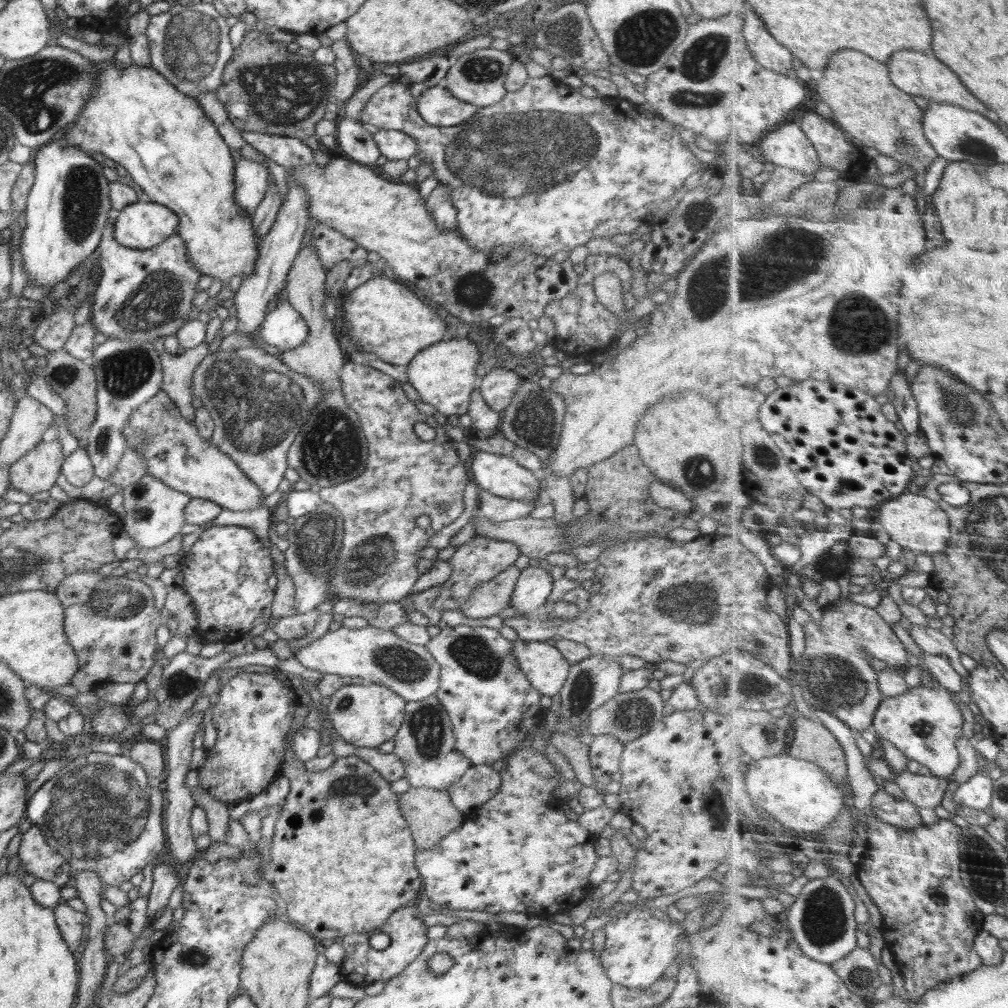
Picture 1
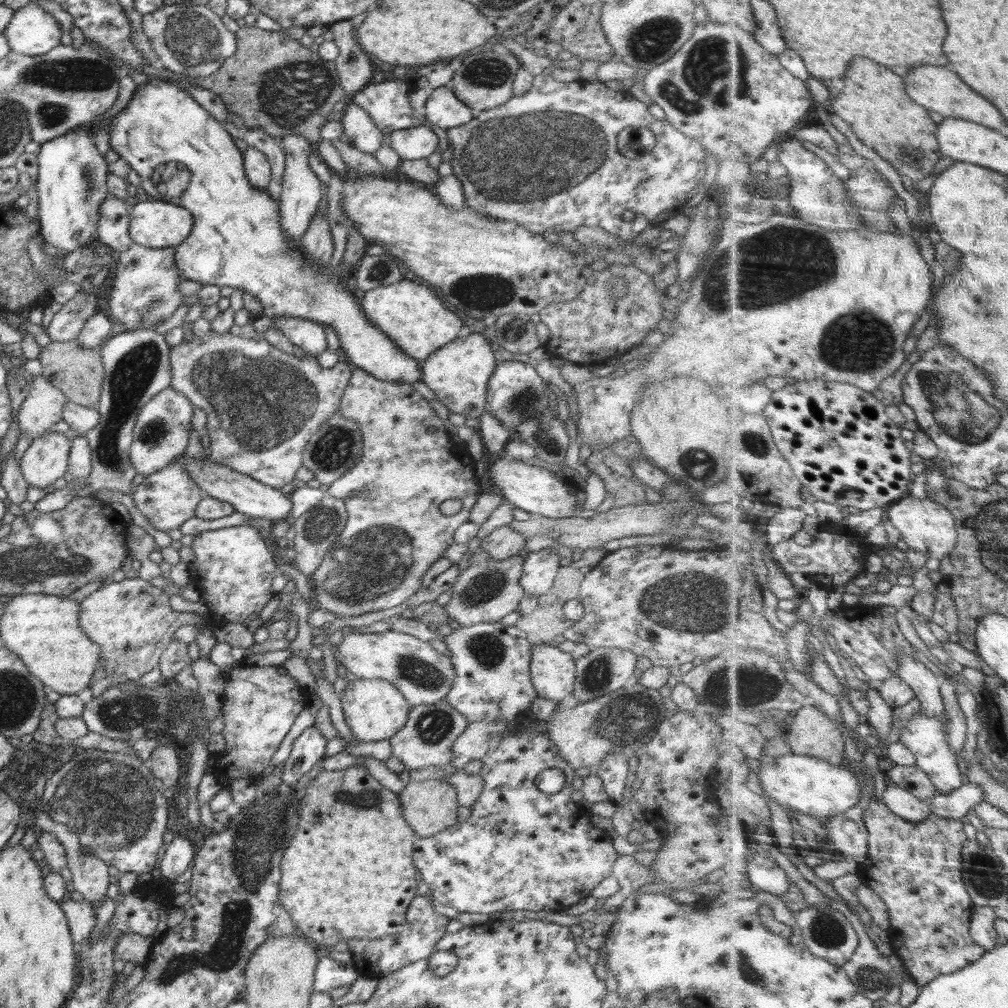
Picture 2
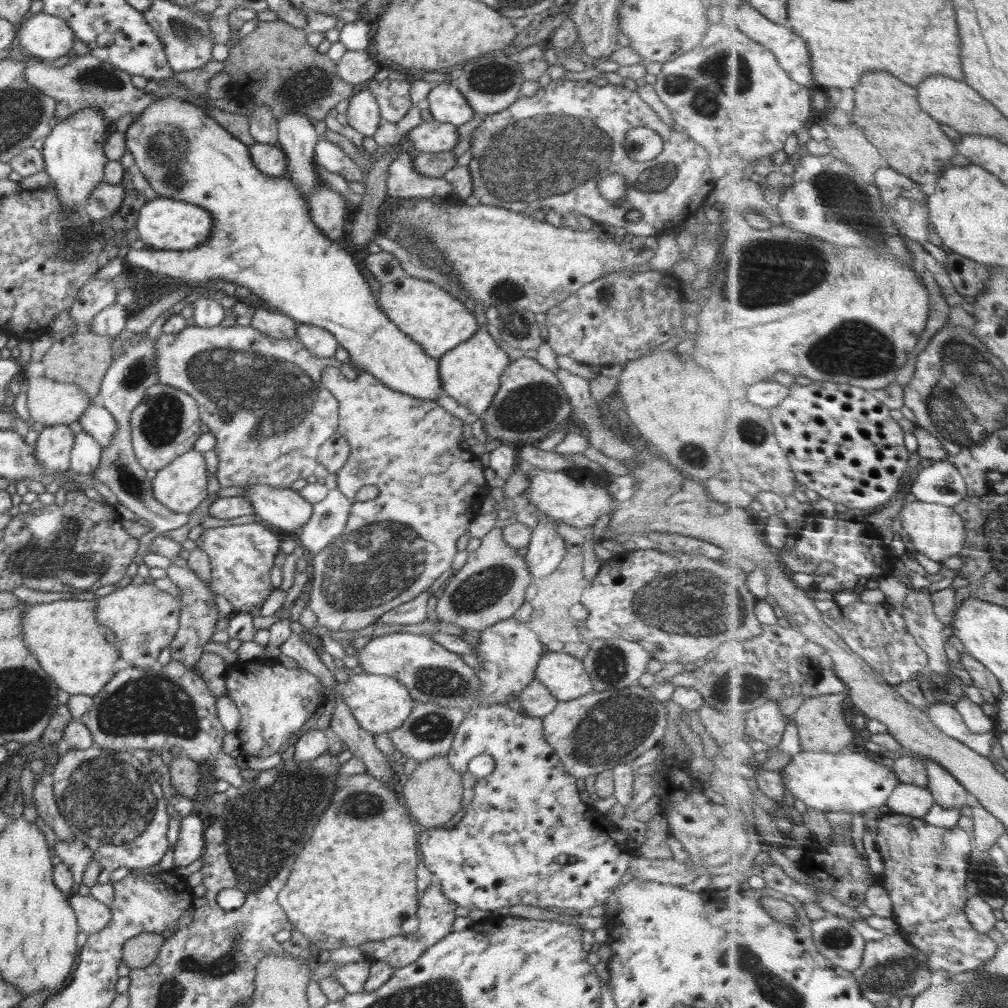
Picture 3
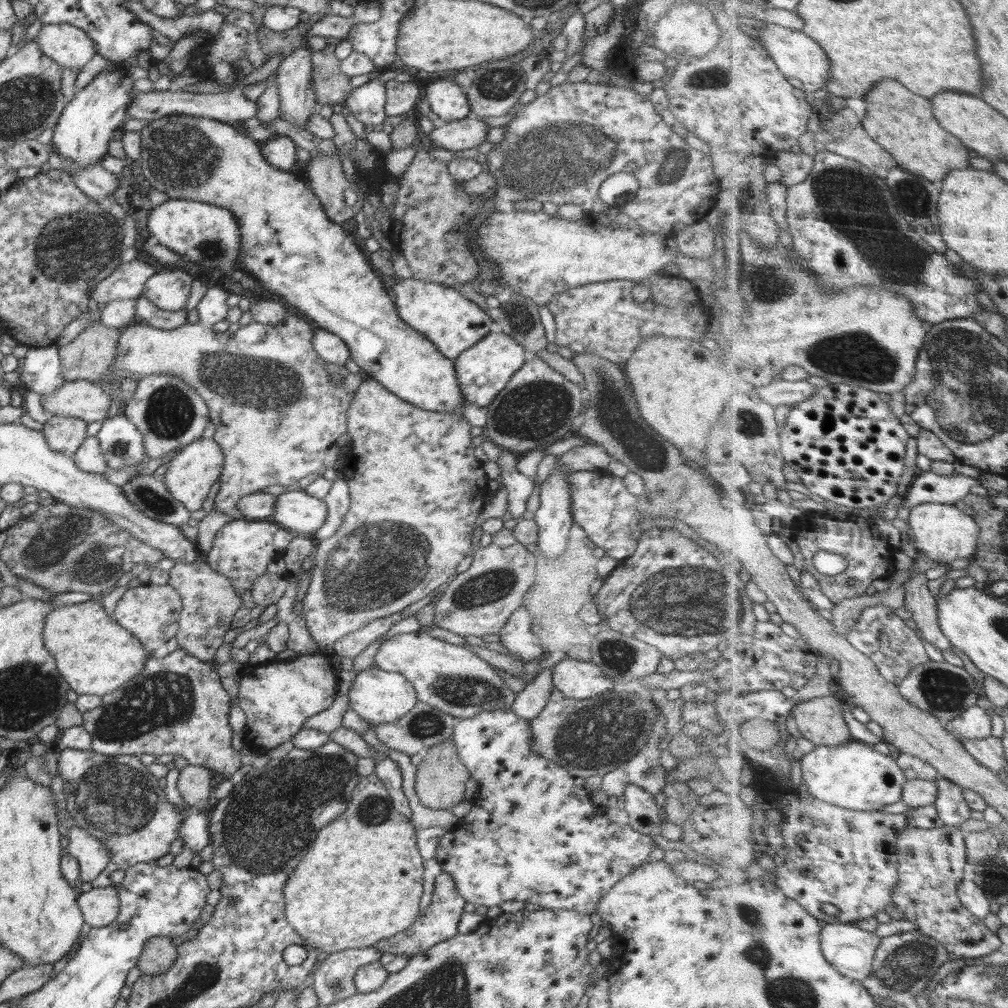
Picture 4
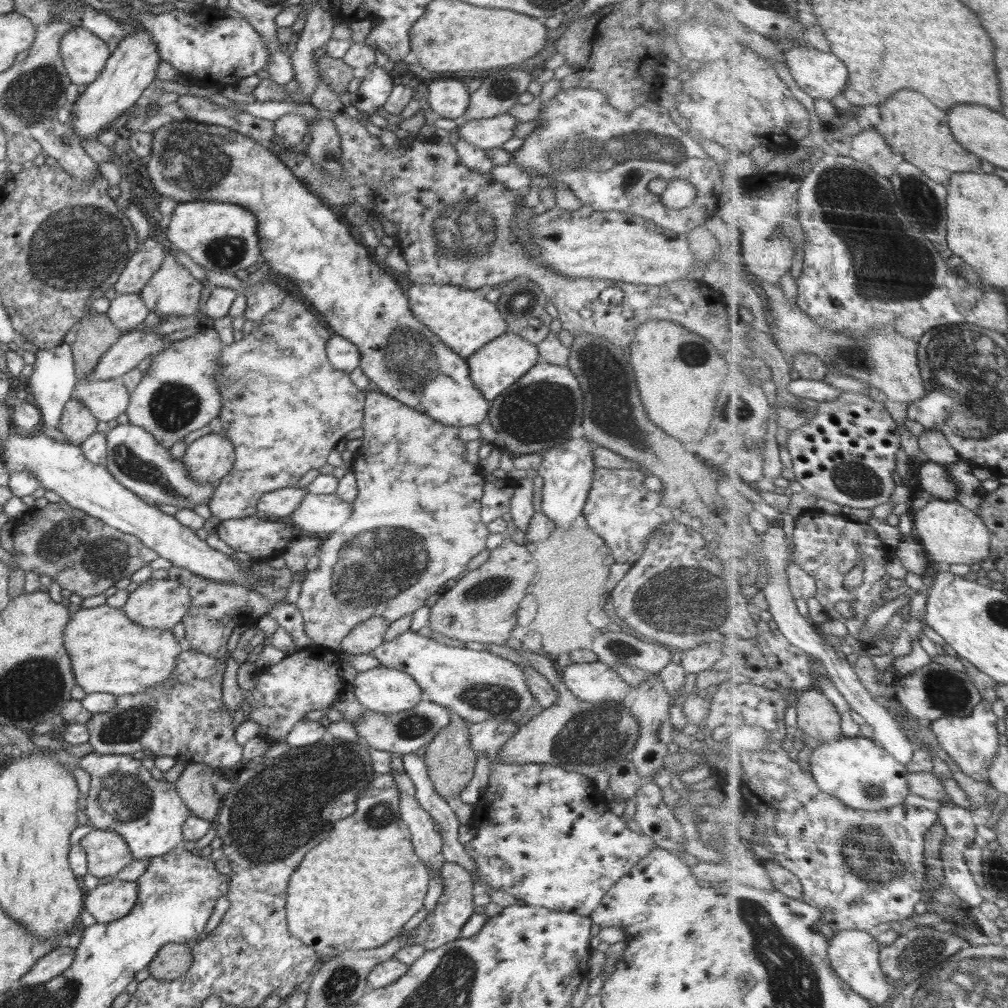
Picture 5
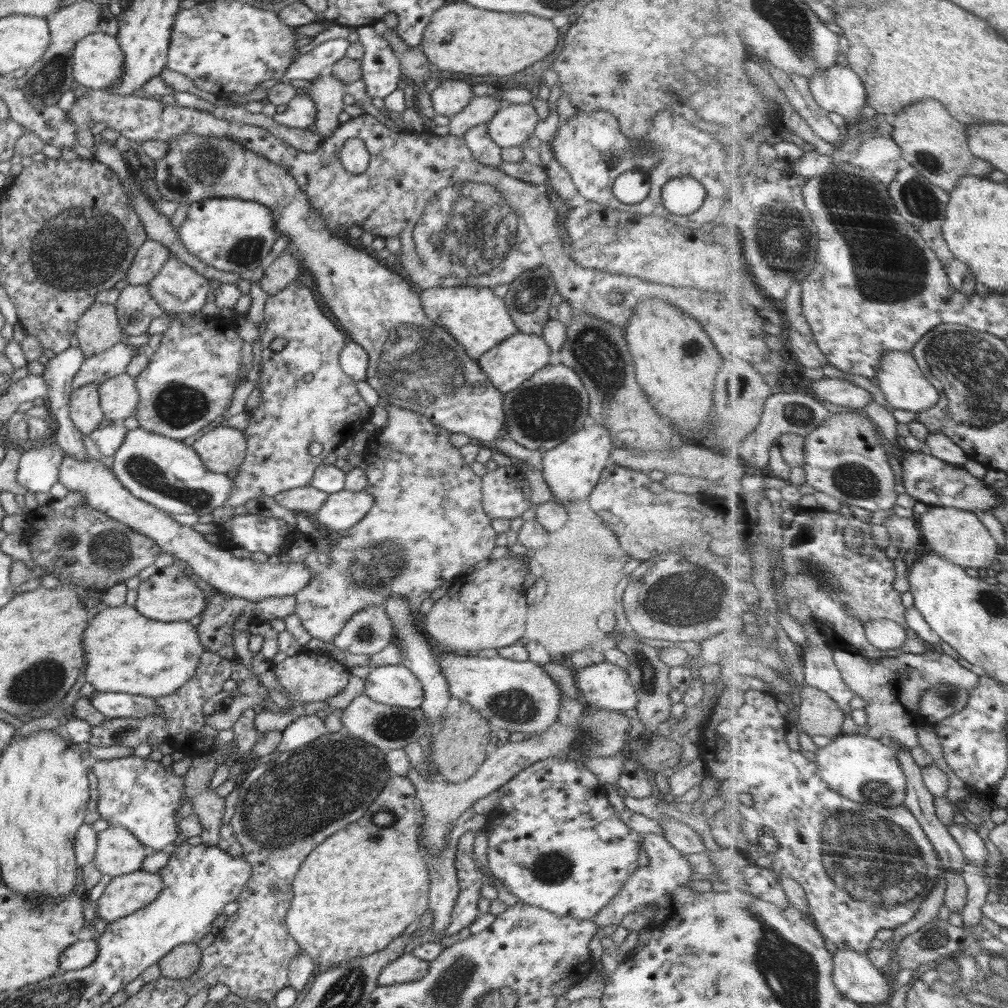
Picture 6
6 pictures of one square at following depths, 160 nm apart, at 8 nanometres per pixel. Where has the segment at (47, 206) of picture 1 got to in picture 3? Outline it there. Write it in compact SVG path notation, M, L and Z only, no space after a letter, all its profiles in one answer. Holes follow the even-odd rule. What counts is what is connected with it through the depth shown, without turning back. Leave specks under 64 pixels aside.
M87 106L70 118L56 121L45 137L42 154L45 169L55 186L57 197L64 209L79 211L96 187L105 180L104 169L109 159L104 155L106 137L113 130L95 106Z

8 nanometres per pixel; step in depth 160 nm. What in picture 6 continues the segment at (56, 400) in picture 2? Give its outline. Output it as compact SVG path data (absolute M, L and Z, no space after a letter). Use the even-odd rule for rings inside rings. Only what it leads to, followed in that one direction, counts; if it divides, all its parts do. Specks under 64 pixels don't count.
M127 372L99 384L100 406L106 419L122 422L139 406L135 377Z

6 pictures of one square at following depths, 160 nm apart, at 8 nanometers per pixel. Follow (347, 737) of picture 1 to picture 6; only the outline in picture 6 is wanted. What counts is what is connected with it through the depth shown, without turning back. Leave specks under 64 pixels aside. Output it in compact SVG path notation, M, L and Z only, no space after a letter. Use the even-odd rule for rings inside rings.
M402 664L372 666L363 694L377 704L410 709L419 708L424 699L421 682Z

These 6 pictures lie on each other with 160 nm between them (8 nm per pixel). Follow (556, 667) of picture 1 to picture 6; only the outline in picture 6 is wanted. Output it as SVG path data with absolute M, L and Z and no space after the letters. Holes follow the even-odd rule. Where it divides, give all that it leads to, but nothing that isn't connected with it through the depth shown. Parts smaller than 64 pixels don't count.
M604 660L595 665L574 669L574 677L575 686L582 692L582 700L586 705L618 713L636 709L638 706L638 696L634 693L629 674L624 668Z

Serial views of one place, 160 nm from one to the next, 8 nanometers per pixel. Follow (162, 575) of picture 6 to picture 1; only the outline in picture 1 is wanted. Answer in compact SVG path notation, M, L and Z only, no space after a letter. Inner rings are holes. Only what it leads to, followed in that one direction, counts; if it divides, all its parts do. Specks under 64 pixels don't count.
M88 571L70 574L69 577L64 577L60 581L55 593L63 606L63 632L66 633L67 641L71 643L71 648L74 649L78 659L78 670L69 680L69 684L72 684L78 693L85 693L94 690L97 686L107 683L137 683L144 679L150 668L152 668L155 663L153 659L154 652L159 650L156 643L156 630L158 630L158 627L166 621L166 619L162 618L160 615L160 611L154 607L154 595L152 595L152 589L150 589L146 583L141 581L140 578L130 579L126 577L125 574L117 577L108 576L99 578L97 571Z

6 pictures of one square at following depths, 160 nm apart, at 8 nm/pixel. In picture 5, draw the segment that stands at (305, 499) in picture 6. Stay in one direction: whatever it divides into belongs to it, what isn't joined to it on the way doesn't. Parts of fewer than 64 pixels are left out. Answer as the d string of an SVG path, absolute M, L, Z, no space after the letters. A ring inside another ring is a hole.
M286 487L279 488L264 494L258 500L257 510L265 512L267 515L278 517L282 520L287 520L288 516L292 514L300 506L300 502L304 500L304 496L308 494L305 488L300 487Z

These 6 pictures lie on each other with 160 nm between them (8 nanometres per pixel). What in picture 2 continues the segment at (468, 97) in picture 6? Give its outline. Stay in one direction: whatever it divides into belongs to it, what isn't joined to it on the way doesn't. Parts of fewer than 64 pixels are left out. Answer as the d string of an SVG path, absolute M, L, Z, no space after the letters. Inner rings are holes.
M445 86L429 93L422 111L431 124L445 129L462 126L474 118L473 109L458 100L454 91Z

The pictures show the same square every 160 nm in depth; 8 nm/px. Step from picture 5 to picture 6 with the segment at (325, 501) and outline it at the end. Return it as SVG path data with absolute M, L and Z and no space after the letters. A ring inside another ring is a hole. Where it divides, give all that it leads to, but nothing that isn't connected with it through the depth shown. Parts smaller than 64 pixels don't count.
M341 490L330 494L322 508L312 514L314 520L330 528L330 530L345 531L362 520L374 506L374 497L365 490L350 492Z

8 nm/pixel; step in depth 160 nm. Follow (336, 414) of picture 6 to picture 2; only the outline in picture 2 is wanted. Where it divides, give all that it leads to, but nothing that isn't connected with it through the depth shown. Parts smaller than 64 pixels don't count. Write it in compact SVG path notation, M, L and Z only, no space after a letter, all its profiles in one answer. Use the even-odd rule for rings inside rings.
M210 330L194 337L190 343L183 341L169 348L169 370L172 370L170 387L207 414L204 431L210 438L208 458L266 486L280 489L288 483L297 483L295 474L303 466L302 453L306 443L322 423L340 410L340 398L354 366L338 362L332 368L322 368L316 358L296 358L278 350L266 339L248 339L230 331L218 334Z

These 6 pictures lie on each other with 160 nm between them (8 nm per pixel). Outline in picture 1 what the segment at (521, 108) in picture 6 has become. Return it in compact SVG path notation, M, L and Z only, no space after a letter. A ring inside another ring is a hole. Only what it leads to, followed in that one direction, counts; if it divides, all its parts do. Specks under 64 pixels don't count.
M380 129L373 134L378 150L390 160L408 160L418 154L417 142L399 130Z

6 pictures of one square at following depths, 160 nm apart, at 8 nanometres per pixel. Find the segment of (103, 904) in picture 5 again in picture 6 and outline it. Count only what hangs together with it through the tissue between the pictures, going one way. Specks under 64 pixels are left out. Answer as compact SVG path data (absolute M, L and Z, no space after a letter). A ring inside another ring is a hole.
M136 870L112 877L103 894L93 903L99 918L111 923L148 906L160 894L162 885L158 873Z

